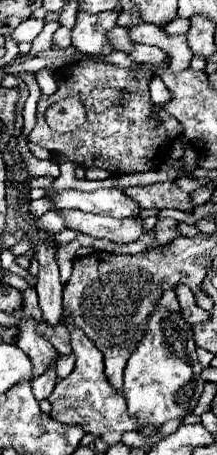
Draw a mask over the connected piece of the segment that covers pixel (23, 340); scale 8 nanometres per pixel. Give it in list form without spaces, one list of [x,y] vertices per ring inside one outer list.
[[[29,317],[23,319],[19,325],[19,337],[17,337],[17,347],[21,347],[27,353],[27,357],[31,359],[35,377],[43,375],[55,363],[55,357],[59,355],[57,349],[47,339],[37,335],[37,331],[35,331],[37,323],[39,321],[29,319]]]

